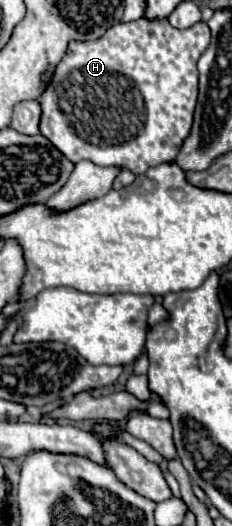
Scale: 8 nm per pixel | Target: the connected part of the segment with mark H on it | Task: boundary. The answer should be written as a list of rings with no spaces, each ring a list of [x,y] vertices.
[[[139,18],[133,22],[117,22],[115,26],[111,26],[101,38],[93,40],[93,42],[71,42],[69,50],[65,54],[65,58],[61,60],[61,66],[57,66],[57,70],[53,72],[53,78],[49,82],[49,86],[45,88],[45,94],[41,94],[41,98],[37,100],[41,104],[41,136],[49,138],[49,142],[53,142],[53,146],[57,146],[57,150],[61,150],[61,154],[65,154],[65,158],[69,158],[71,162],[79,162],[79,160],[91,160],[97,166],[119,166],[119,168],[127,168],[133,174],[145,174],[149,168],[163,164],[163,162],[173,162],[183,140],[187,138],[189,130],[191,130],[191,122],[193,122],[193,110],[195,110],[195,102],[197,102],[197,60],[199,56],[207,50],[209,46],[209,28],[205,22],[197,22],[191,28],[185,30],[177,30],[173,26],[169,26],[169,20],[151,20],[151,18]]]

